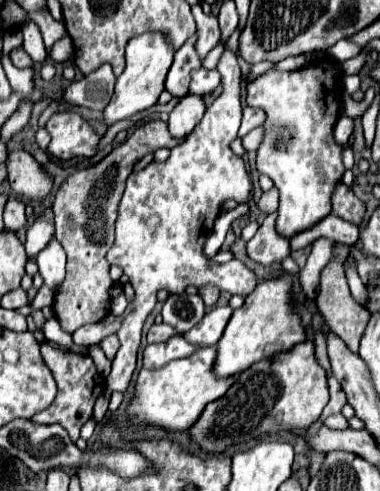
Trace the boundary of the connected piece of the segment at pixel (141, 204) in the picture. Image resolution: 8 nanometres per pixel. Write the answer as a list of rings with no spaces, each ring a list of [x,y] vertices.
[[[227,47],[217,63],[217,71],[221,73],[223,93],[207,107],[203,121],[185,137],[185,143],[175,147],[167,161],[153,161],[127,179],[127,189],[119,205],[115,243],[109,249],[107,259],[109,263],[119,265],[131,279],[135,289],[135,299],[131,303],[135,311],[123,319],[123,325],[117,331],[121,347],[113,361],[113,369],[105,379],[109,391],[125,393],[131,383],[141,327],[157,303],[159,289],[181,293],[189,283],[195,287],[211,283],[231,295],[247,297],[257,285],[255,273],[238,259],[232,259],[227,265],[209,265],[209,259],[203,255],[203,243],[213,231],[213,221],[221,211],[221,203],[225,199],[245,201],[253,189],[243,159],[229,149],[241,125],[239,85],[243,75],[237,55]]]

